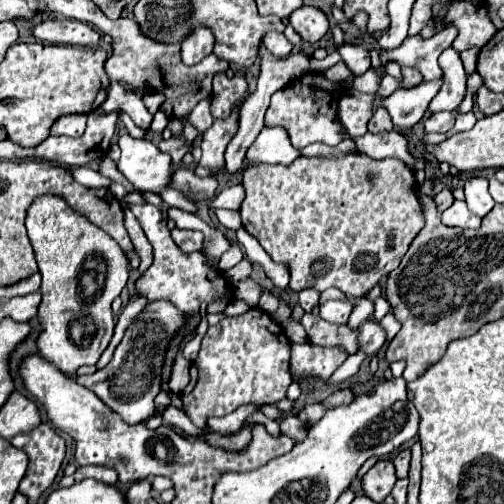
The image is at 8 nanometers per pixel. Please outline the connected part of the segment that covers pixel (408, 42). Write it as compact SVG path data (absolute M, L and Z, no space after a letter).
M448 26L446 30L442 30L440 34L436 34L434 38L428 38L428 40L424 40L422 36L406 38L400 48L382 52L380 60L382 60L382 64L386 64L388 60L396 60L400 66L418 68L424 76L424 82L438 80L442 76L442 70L438 66L438 56L446 48L452 46L456 34L458 34L458 30L454 26Z

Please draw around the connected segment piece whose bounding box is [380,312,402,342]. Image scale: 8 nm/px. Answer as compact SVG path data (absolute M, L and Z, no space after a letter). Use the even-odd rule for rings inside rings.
M390 312L390 314L386 314L386 316L380 320L380 324L382 324L382 328L384 328L384 330L386 330L386 334L388 334L388 342L390 342L390 340L400 332L400 328L402 328L402 326L400 326L400 322L394 318L394 314L392 314L392 312Z

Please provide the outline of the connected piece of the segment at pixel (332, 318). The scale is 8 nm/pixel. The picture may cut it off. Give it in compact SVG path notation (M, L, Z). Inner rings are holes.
M336 300L336 302L324 302L320 304L320 316L328 322L338 322L338 324L346 324L348 316L352 312L352 308L356 306L356 300Z

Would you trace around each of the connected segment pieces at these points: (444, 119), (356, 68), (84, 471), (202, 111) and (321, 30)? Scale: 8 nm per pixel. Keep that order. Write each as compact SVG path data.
M448 111L433 113L426 120L426 132L450 132L454 126L454 114Z
M342 44L338 46L338 52L354 76L362 76L370 68L370 54L366 48L356 44Z
M82 466L72 476L64 476L60 480L60 486L72 486L72 484L86 480L86 478L94 478L94 480L100 480L104 484L116 484L118 472L114 468L108 468L108 466Z
M212 95L200 101L188 115L191 116L188 117L188 121L190 121L190 123L195 123L196 129L202 133L205 132L214 121L210 112L211 99Z
M302 6L298 8L290 18L292 28L302 36L306 42L318 42L328 32L328 18L322 10L314 6Z

